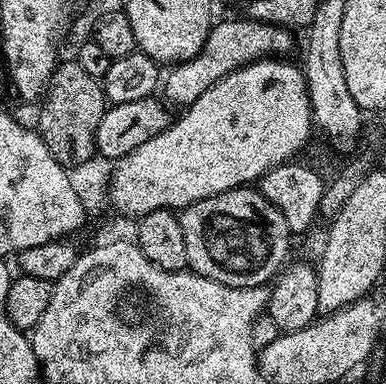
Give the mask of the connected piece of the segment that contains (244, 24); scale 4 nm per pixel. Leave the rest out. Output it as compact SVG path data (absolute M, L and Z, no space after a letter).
M241 18L241 20L220 20L213 23L208 31L206 42L194 58L184 60L181 64L173 64L167 69L162 80L162 96L169 105L187 106L193 104L214 82L226 78L243 64L253 64L255 60L268 57L284 58L292 48L293 33L277 24L267 24L257 20Z

